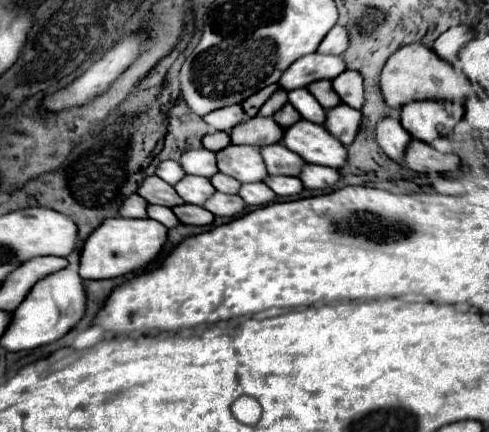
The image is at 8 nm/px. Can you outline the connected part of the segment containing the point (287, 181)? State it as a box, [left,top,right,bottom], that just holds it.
[264,176,304,196]

